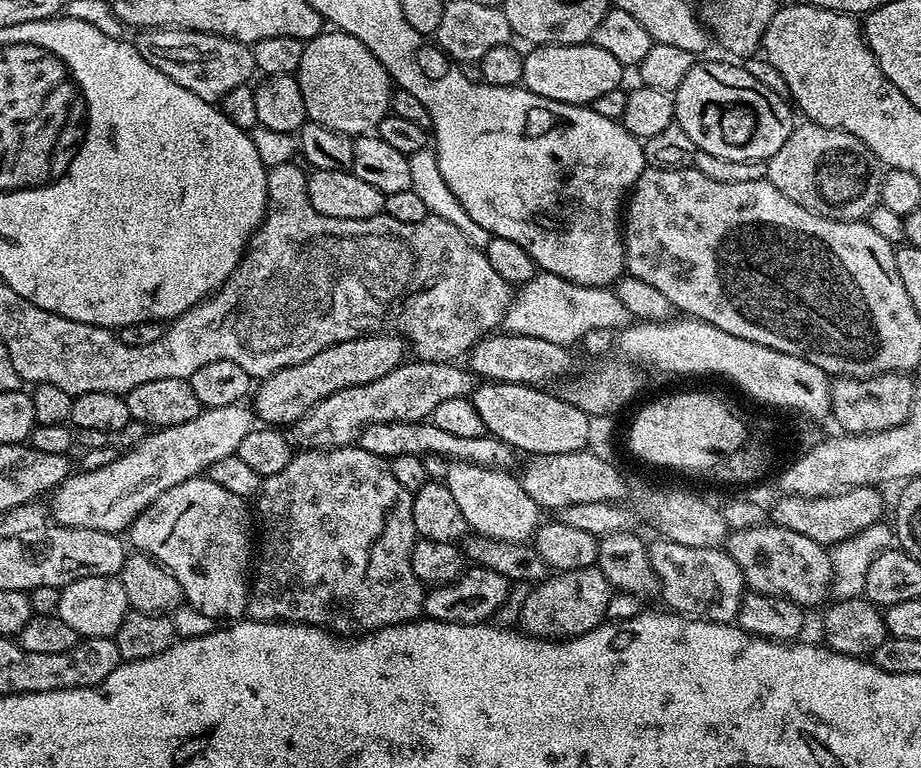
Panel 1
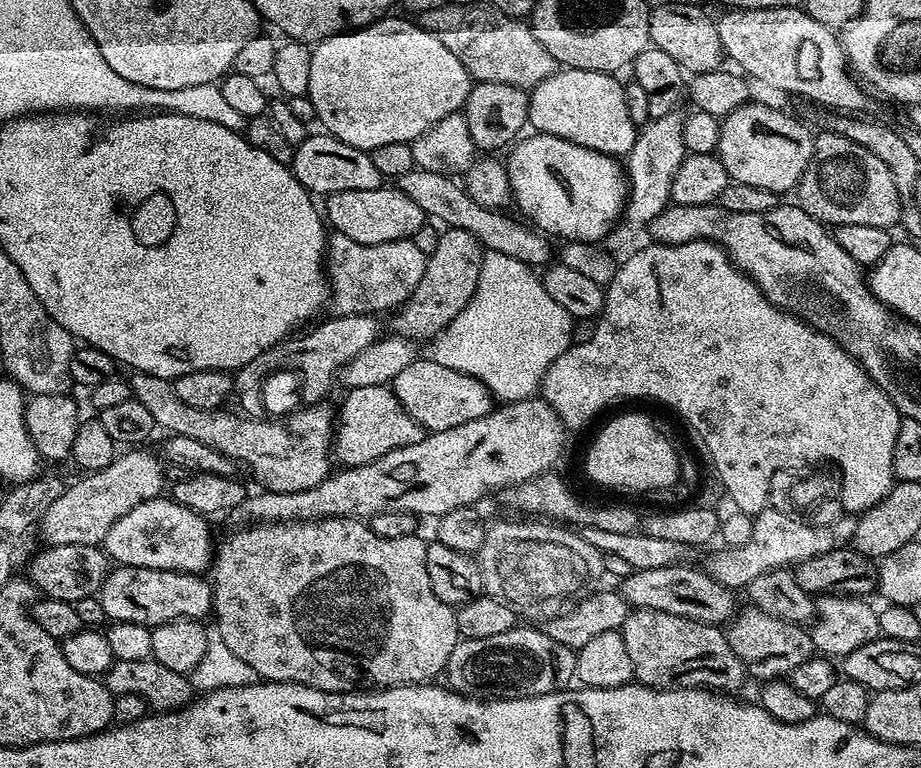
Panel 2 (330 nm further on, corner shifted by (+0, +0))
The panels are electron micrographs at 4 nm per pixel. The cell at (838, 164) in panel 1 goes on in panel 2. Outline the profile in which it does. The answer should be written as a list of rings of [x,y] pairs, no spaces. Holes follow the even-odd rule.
[[[834,130],[813,139],[812,160],[794,192],[800,195],[799,208],[825,226],[849,224],[892,230],[900,223],[902,201],[886,162],[878,154],[870,154],[866,146],[850,142],[850,138],[842,138]]]

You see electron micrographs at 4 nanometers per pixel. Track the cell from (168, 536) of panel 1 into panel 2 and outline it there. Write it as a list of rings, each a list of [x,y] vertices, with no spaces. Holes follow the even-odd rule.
[[[174,499],[147,500],[134,506],[130,514],[122,514],[122,518],[110,526],[102,548],[120,566],[200,574],[214,560],[214,540],[212,544],[208,524],[205,517]]]

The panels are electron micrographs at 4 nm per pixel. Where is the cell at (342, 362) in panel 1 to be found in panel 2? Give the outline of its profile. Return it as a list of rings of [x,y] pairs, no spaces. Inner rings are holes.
[[[445,227],[440,233],[438,250],[428,257],[428,266],[422,274],[422,282],[413,290],[411,298],[405,300],[402,307],[395,313],[392,320],[391,331],[398,336],[405,336],[407,340],[421,342],[429,336],[435,338],[443,332],[444,327],[453,320],[461,310],[472,301],[472,295],[476,293],[476,286],[480,281],[480,266],[483,260],[482,245],[476,236],[464,229]]]

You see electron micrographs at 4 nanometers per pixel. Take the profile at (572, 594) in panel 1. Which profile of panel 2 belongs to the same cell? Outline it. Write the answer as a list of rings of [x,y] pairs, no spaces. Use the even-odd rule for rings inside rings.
[[[517,626],[488,638],[461,639],[450,654],[446,669],[447,687],[464,696],[474,696],[482,700],[513,700],[519,696],[541,696],[559,692],[564,684],[576,675],[576,653],[553,638],[551,631],[543,632],[540,628],[523,628]]]

